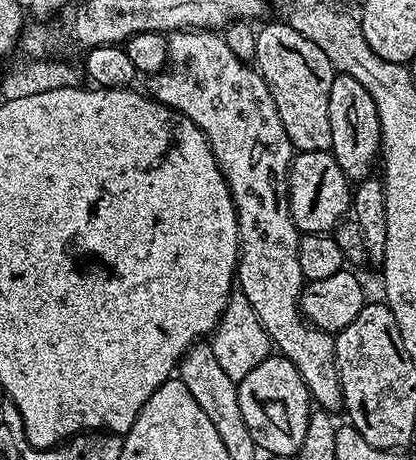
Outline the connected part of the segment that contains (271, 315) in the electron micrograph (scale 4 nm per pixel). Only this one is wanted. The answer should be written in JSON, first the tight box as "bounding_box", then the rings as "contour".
{"bounding_box":[148,29,345,414],"contour":[[[186,29],[168,34],[165,42],[167,61],[161,72],[154,73],[148,78],[148,96],[160,105],[177,109],[205,133],[205,138],[209,140],[209,146],[217,157],[221,174],[225,176],[237,212],[241,249],[237,252],[235,281],[239,291],[255,309],[259,322],[266,329],[276,352],[295,363],[295,371],[303,375],[303,383],[307,387],[312,404],[326,413],[336,414],[345,403],[335,355],[337,339],[334,334],[312,325],[301,314],[301,291],[307,284],[303,267],[299,267],[299,243],[302,234],[298,233],[289,210],[289,168],[295,150],[291,139],[287,139],[287,131],[283,131],[283,119],[279,119],[279,111],[275,107],[275,99],[271,99],[269,84],[250,62],[240,61],[235,51],[227,47],[220,32]]]}

